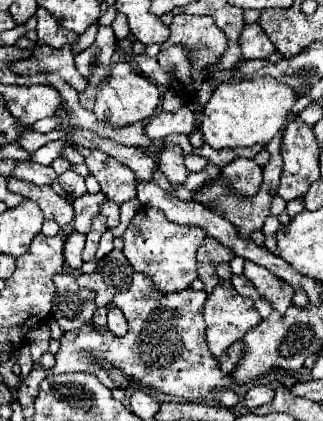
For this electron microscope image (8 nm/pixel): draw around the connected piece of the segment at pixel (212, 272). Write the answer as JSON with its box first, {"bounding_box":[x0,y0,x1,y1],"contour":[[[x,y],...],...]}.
{"bounding_box":[198,263,218,293],"contour":[[[198,263],[198,277],[204,281],[204,285],[206,285],[206,293],[212,291],[212,287],[218,283],[216,267],[214,267],[212,263]]]}

